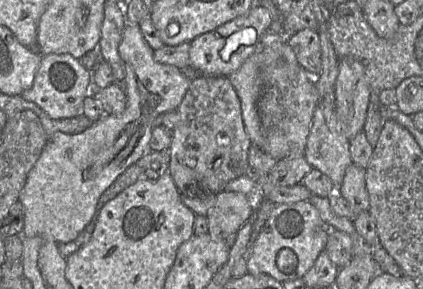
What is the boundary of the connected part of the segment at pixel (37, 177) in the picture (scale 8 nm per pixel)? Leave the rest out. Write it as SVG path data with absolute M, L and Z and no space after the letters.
M126 20L118 51L125 69L127 96L125 110L117 116L103 115L81 133L56 132L48 139L39 159L30 170L18 197L24 210L22 236L28 238L41 236L52 239L58 244L68 243L76 239L95 216L102 193L149 150L154 120L159 115L177 110L182 102L191 80L181 69L173 65L159 63L154 59L154 50L145 41L138 25L130 24Z

